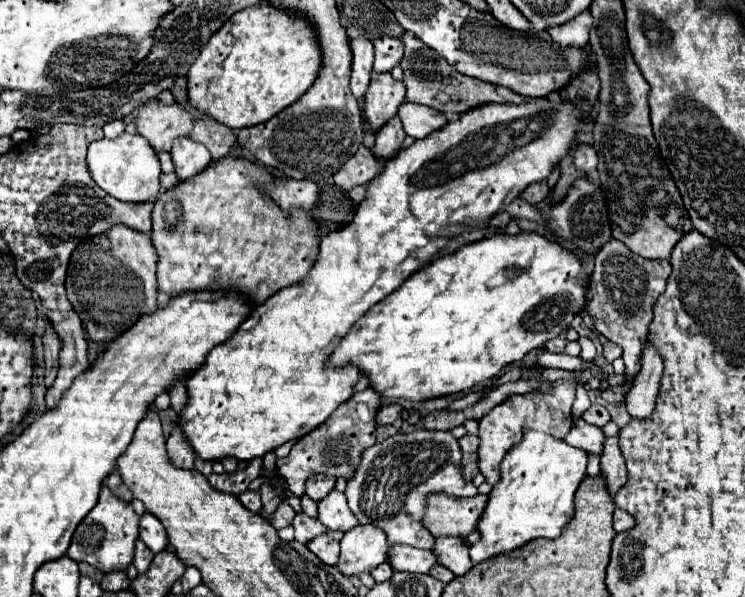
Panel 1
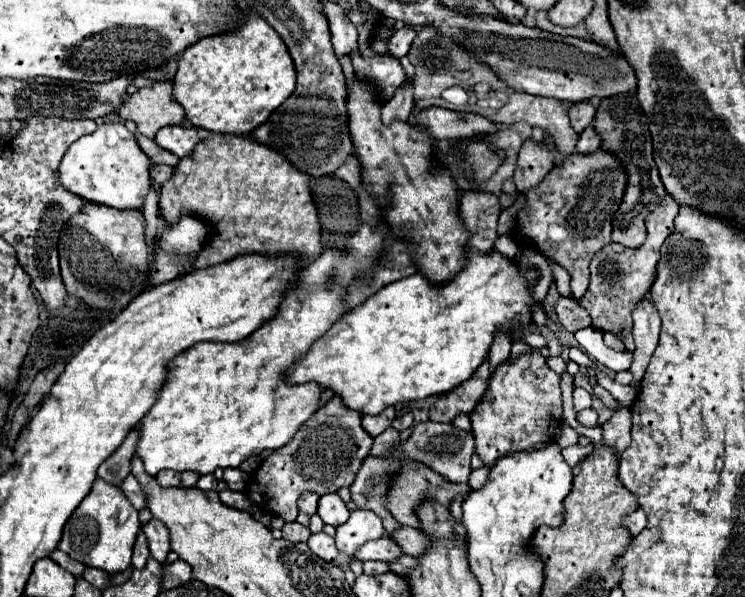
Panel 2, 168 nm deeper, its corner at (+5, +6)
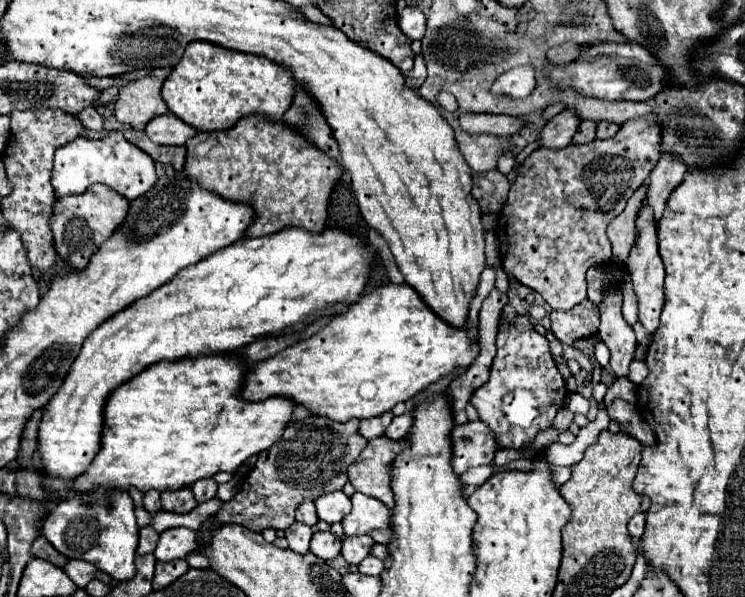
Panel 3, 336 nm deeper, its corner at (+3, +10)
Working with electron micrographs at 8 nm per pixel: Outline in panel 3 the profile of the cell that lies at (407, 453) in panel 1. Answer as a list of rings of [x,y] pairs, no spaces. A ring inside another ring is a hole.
[[[481,420],[457,424],[451,430],[451,468],[461,474],[473,466],[491,464],[499,446],[487,424]]]

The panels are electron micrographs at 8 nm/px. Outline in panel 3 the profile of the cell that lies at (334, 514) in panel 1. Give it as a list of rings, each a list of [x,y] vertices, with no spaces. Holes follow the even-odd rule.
[[[331,492],[331,494],[323,494],[315,500],[317,506],[317,516],[329,524],[333,522],[341,522],[349,510],[351,510],[351,500],[345,496],[345,492]]]

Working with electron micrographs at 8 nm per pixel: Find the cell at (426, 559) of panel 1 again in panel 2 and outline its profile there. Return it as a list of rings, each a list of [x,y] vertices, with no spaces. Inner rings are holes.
[[[379,538],[379,540],[369,540],[369,544],[363,544],[363,548],[357,552],[357,556],[353,556],[355,560],[383,560],[383,562],[391,562],[395,558],[399,558],[403,552],[399,550],[399,546],[395,542],[391,542],[389,538]]]

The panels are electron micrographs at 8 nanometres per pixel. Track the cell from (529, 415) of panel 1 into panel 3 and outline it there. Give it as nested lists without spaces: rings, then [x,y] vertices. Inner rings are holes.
[[[517,316],[511,326],[501,326],[491,378],[471,396],[471,404],[479,412],[479,420],[493,430],[497,444],[501,448],[521,450],[539,432],[553,424],[555,414],[565,406],[565,398],[565,380],[549,352],[547,338],[533,328],[527,316]]]

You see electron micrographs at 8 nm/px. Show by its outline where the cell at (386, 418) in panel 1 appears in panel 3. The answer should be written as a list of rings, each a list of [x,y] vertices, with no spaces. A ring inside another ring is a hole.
[[[385,412],[385,414],[375,416],[375,418],[365,418],[365,420],[361,420],[359,430],[361,430],[361,434],[363,434],[367,440],[371,440],[371,438],[375,438],[375,436],[385,434],[387,426],[391,424],[391,418],[393,418],[391,412]]]

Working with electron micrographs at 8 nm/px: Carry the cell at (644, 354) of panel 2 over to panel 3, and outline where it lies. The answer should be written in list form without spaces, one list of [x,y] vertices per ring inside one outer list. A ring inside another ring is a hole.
[[[645,206],[639,212],[637,220],[637,238],[635,238],[635,248],[631,248],[629,260],[627,260],[627,270],[635,288],[635,296],[639,300],[639,322],[647,328],[649,334],[653,334],[659,328],[659,316],[663,310],[663,260],[659,256],[659,240],[657,240],[657,226],[651,216],[651,210]]]

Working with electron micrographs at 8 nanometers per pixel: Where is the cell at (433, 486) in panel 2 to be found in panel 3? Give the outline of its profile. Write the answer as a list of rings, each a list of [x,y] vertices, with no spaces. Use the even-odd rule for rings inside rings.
[[[377,436],[369,440],[367,448],[349,468],[349,480],[357,488],[357,492],[377,498],[389,510],[395,510],[391,490],[391,464],[407,446],[407,438],[391,440],[387,436]]]

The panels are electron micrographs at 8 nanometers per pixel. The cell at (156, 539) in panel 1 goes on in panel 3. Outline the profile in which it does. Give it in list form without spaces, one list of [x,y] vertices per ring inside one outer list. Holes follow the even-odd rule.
[[[169,528],[159,534],[159,542],[155,548],[157,560],[169,562],[177,558],[185,558],[195,550],[195,534],[189,528]]]

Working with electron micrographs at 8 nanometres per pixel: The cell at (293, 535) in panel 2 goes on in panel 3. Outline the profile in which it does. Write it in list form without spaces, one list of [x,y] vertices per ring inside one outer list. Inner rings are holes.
[[[295,522],[295,524],[291,524],[291,528],[285,530],[285,538],[289,542],[289,548],[299,552],[299,554],[305,554],[309,550],[311,534],[313,534],[311,526],[301,524],[301,522]]]

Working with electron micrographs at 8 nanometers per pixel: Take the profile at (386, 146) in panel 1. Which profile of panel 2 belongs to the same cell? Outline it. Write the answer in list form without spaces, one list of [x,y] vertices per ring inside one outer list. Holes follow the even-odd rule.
[[[409,84],[407,88],[397,88],[397,92],[393,94],[393,98],[387,100],[385,106],[383,106],[383,122],[391,124],[395,118],[409,120],[413,108],[415,108],[413,86]]]

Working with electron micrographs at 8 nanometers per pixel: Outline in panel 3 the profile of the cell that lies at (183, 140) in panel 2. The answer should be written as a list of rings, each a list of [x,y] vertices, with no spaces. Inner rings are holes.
[[[171,112],[151,120],[145,132],[155,144],[165,144],[165,146],[185,146],[185,142],[197,134],[195,128],[191,128]]]

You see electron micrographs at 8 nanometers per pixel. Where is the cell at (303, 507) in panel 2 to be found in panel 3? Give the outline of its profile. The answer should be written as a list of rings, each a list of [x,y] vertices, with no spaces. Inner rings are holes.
[[[305,500],[303,504],[299,504],[295,518],[297,518],[299,522],[307,524],[307,526],[315,526],[315,522],[319,520],[319,518],[317,518],[317,512],[315,512],[315,504],[313,504],[311,500]]]

